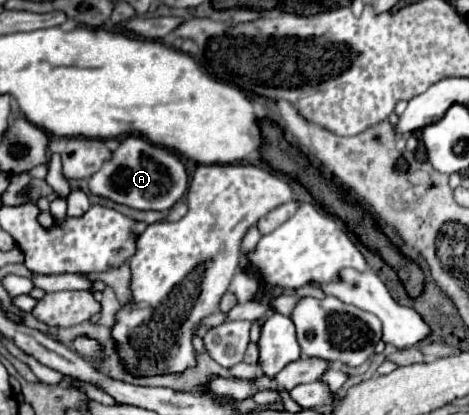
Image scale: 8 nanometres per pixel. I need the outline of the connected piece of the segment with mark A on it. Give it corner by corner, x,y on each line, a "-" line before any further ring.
127,136
113,152
111,162
105,162
101,170
89,178
91,194
109,198
135,210
169,210
183,198
187,184
187,172
181,160
141,136

